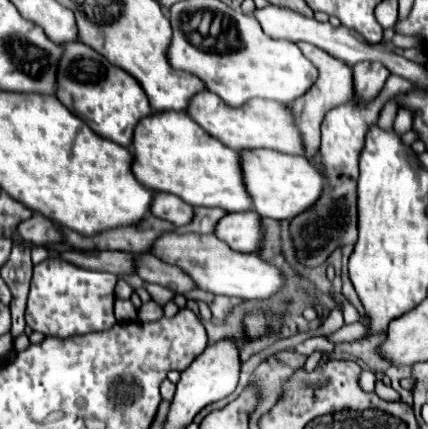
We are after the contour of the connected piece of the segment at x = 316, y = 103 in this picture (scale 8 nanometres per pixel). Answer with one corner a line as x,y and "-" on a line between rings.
300,41
300,43
296,43
296,45
298,45
300,51
304,53
304,57
316,65
316,69
318,69
318,79
314,81
314,85
312,85
302,97
298,97
296,101
288,103
286,107
288,107
290,113
294,115
294,125
296,125
298,133
300,133
300,137
302,137
304,155
306,155
306,159
308,159
310,163
314,163
314,155
316,155
316,151
318,151
318,147
320,147
320,125
322,125
326,113
328,113
330,109
338,107
338,105
348,103
348,101
354,97
354,89
352,89
352,69
350,69
348,65
344,65
342,61
332,59
332,55
324,53
322,49
310,45
310,43

